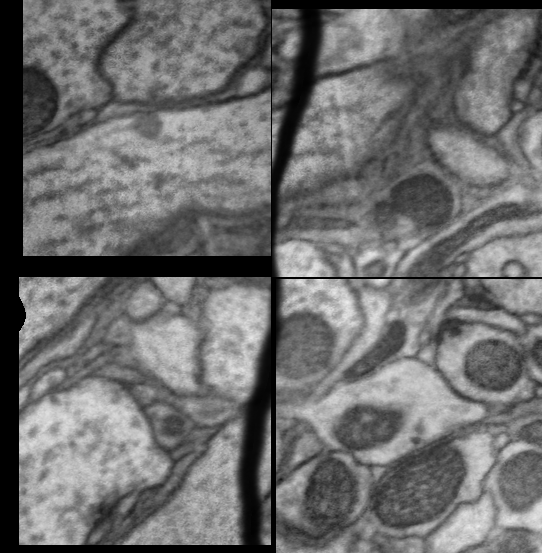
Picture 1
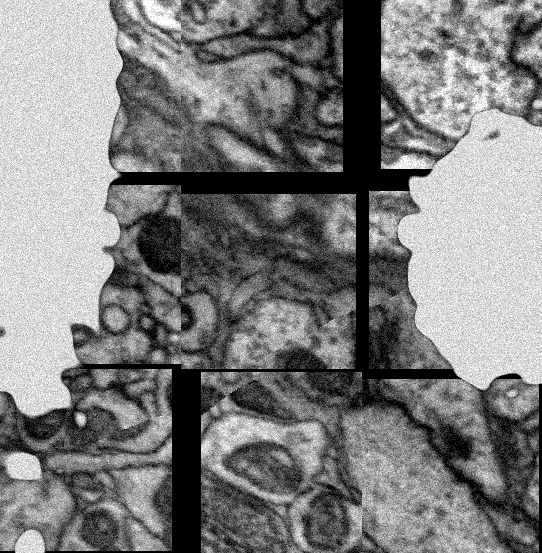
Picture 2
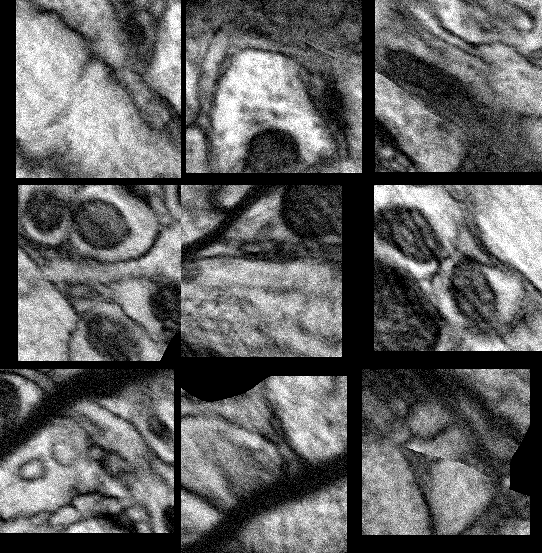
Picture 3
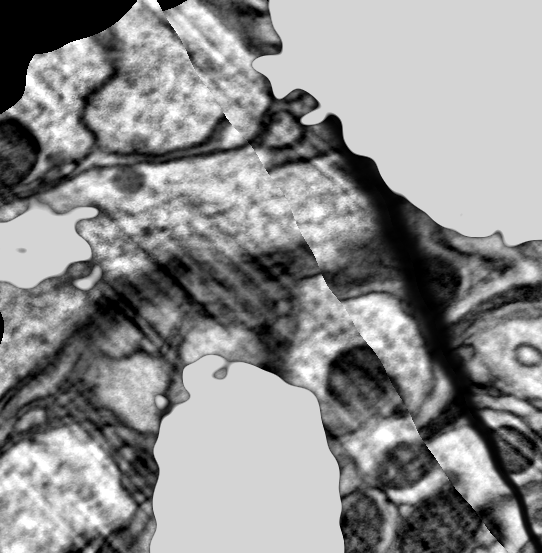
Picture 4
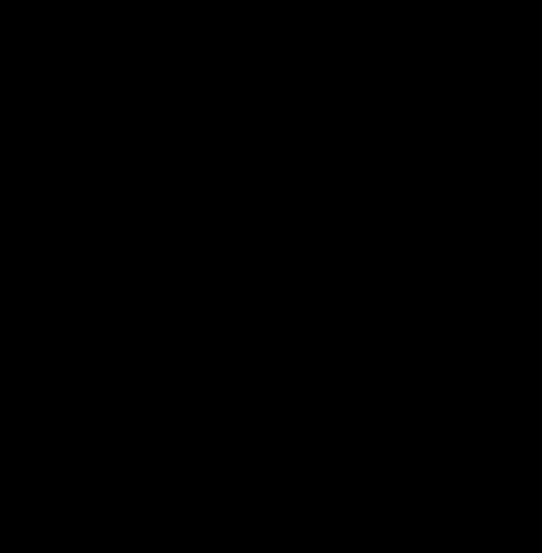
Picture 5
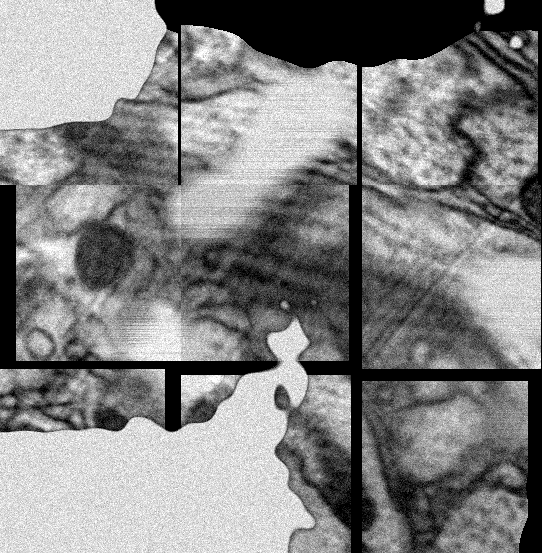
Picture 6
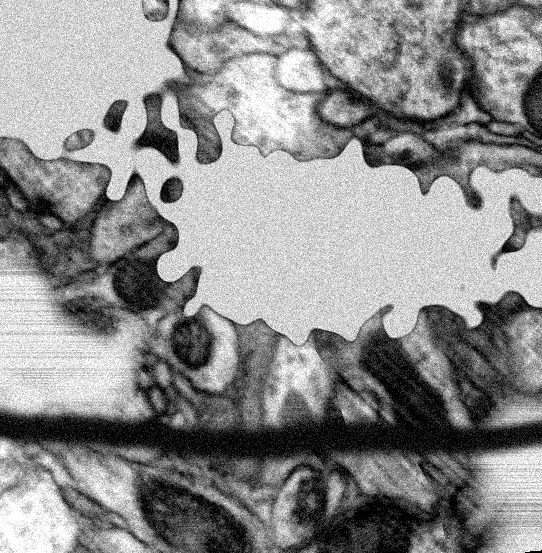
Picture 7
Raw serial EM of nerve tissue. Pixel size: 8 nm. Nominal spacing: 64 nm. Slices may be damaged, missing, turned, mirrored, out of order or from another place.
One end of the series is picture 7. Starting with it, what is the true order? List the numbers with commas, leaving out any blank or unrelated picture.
7, 6, 2, 3, 4, 1

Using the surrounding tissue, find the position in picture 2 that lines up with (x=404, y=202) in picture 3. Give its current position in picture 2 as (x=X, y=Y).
(x=268, y=442)

